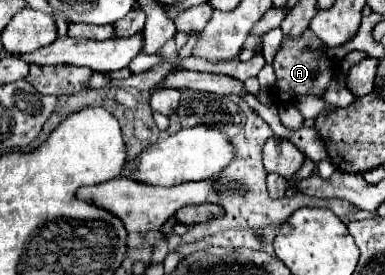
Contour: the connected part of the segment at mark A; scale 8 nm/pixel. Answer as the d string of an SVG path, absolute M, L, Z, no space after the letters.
M305 30L305 34L299 40L283 38L281 50L277 52L277 56L273 60L273 68L275 68L275 74L277 74L277 84L271 92L273 92L273 98L281 104L287 104L287 102L291 102L291 100L295 100L297 96L303 96L303 94L323 96L329 80L337 74L337 62L335 60L319 56L317 52L307 50L307 46L317 48L317 46L323 46L323 42L311 30Z

